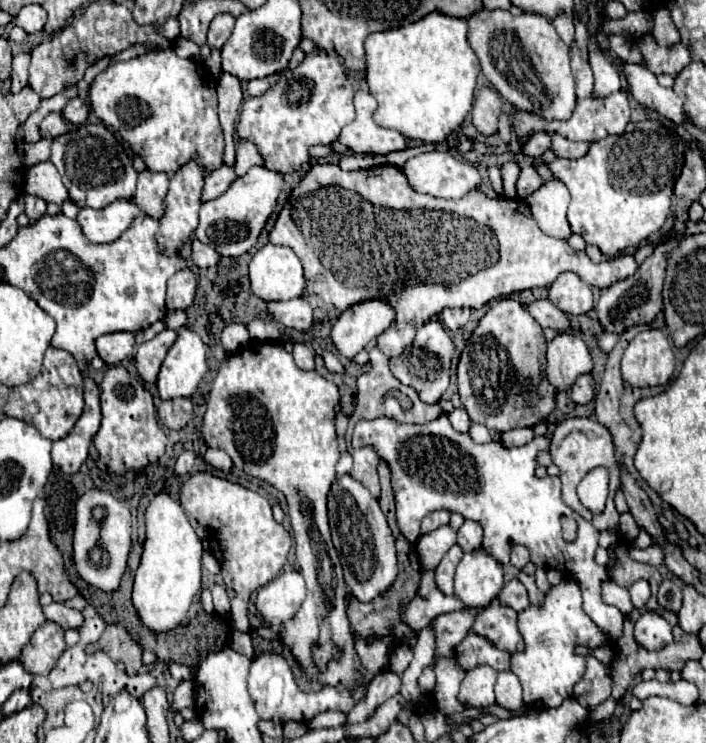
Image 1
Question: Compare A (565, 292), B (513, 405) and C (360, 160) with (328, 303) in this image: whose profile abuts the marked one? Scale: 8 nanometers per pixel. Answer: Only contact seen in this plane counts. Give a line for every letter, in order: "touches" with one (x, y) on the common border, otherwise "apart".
A: touches (577, 275)
B: touches (505, 296)
C: touches (358, 169)

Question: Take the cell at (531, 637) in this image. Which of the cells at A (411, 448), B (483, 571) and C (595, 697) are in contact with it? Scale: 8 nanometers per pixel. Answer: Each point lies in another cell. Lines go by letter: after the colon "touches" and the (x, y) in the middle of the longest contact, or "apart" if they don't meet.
A: touches (585, 611)
B: apart
C: touches (581, 678)

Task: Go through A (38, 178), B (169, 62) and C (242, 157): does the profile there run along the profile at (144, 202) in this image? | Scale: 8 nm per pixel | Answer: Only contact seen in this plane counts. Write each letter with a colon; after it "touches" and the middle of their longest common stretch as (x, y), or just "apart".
A: apart
B: touches (158, 171)
C: apart

